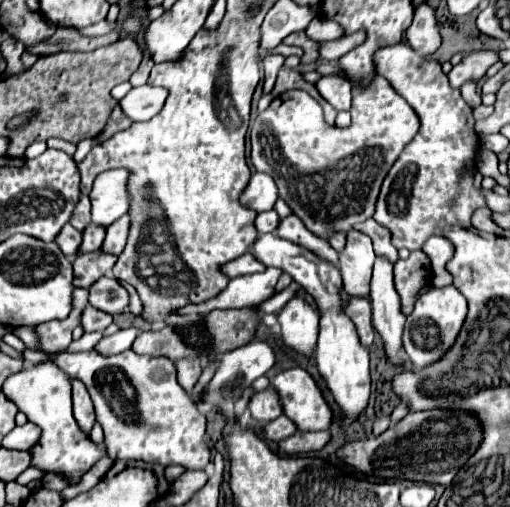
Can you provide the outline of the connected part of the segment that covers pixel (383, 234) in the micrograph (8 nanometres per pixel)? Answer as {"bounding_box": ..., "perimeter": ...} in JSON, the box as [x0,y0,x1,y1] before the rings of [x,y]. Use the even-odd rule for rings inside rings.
{"bounding_box":[354,218,398,262],"perimeter":[[[370,218],[370,220],[362,222],[362,224],[356,224],[354,228],[360,230],[360,232],[364,232],[364,234],[368,234],[368,236],[372,238],[376,254],[386,256],[390,262],[396,262],[396,260],[398,260],[398,252],[396,252],[396,248],[390,244],[390,232],[386,232],[386,228],[378,226],[378,222],[374,222],[374,220]]]}

